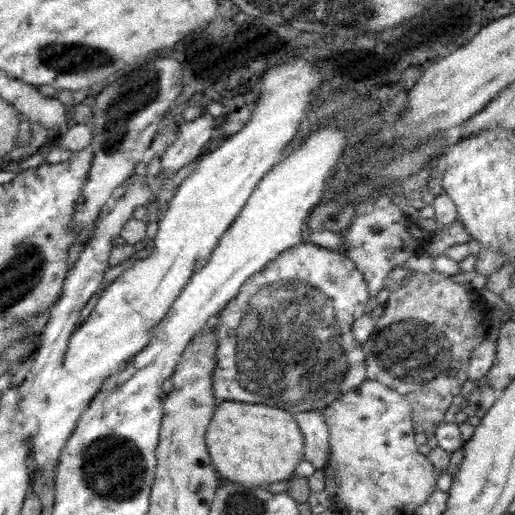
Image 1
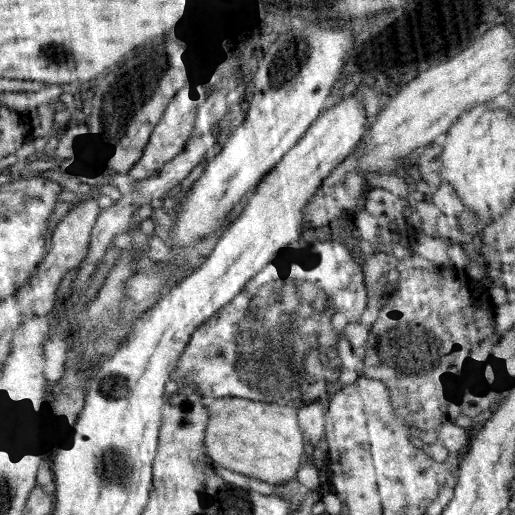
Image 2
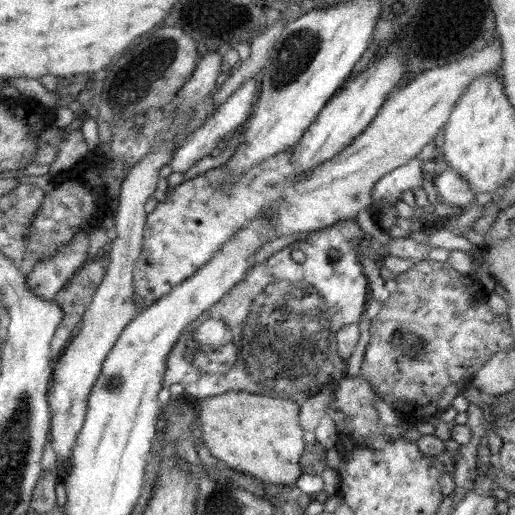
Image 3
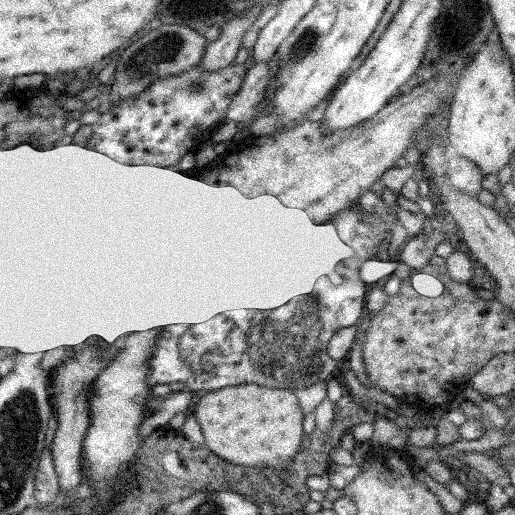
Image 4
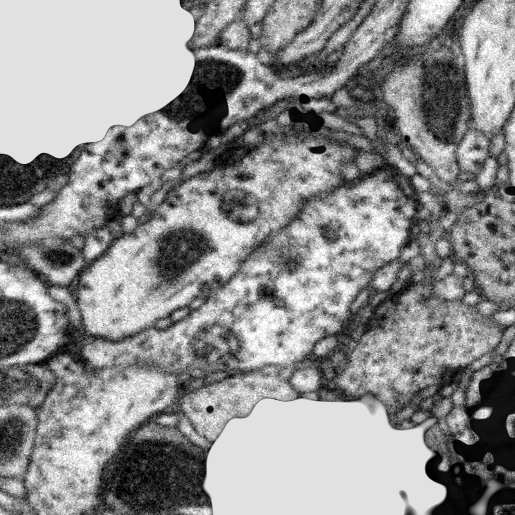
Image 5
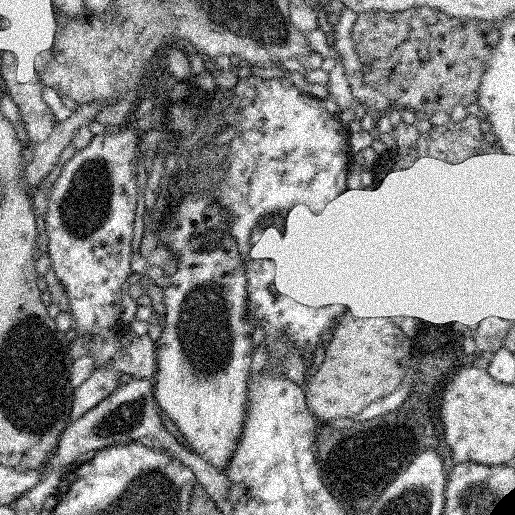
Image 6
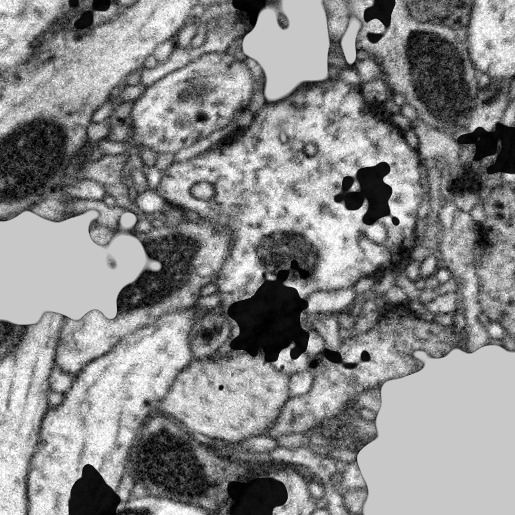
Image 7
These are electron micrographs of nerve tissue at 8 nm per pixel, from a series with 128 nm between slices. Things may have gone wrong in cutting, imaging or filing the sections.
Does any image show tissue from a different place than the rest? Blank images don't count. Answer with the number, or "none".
none

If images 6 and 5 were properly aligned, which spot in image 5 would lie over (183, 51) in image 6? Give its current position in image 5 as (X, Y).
(371, 69)

